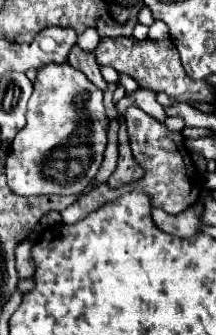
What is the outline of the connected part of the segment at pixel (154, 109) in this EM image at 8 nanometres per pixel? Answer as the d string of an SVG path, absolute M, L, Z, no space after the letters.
M137 89L137 91L133 91L133 93L129 93L129 95L125 95L119 103L117 103L117 111L119 113L123 113L127 107L131 107L131 105L137 105L139 109L143 109L145 113L149 113L149 115L153 115L155 119L165 119L165 111L163 111L163 107L157 103L157 97L155 97L155 93L151 91L151 89Z

